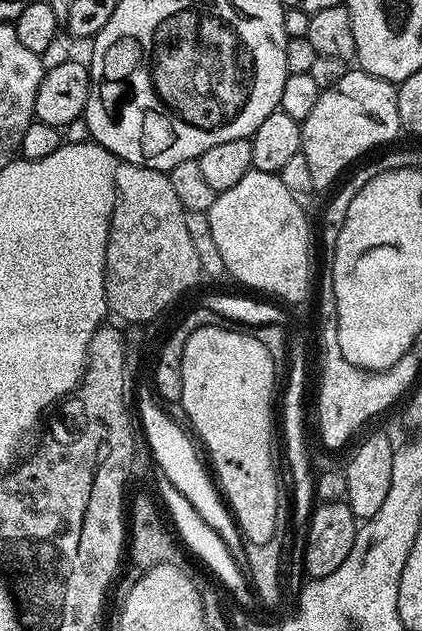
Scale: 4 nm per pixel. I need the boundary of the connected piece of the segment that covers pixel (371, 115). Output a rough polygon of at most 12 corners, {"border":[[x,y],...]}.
{"border":[[359,68],[300,127],[317,191],[401,133],[393,83]]}

